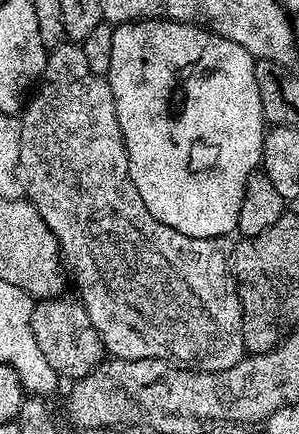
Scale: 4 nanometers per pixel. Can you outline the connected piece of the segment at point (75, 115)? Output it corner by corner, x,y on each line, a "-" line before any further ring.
63,43
49,50
46,70
41,75
40,84
25,102
18,131
18,181
26,188
25,200
34,204
36,211
40,211
44,223
48,223
52,235
56,235
58,251
62,254
65,268
72,278
72,285
78,288
77,296
88,311
88,319
92,319
92,328
100,335
103,350
111,358
164,359
183,369
195,369
201,373
219,373
228,371
228,367
236,367
236,363
240,363
243,357
247,356
244,347
242,304
238,287
234,283
227,250
222,250
218,246
221,244
215,238
196,239
192,235
180,235
180,231
172,231
172,227
160,223
160,219
156,219
150,214
148,207
144,207
144,199
140,199
140,191
136,191
130,178
128,155
120,123
116,119
116,103
110,90
110,82
105,76
94,73
88,67
84,51
77,44

